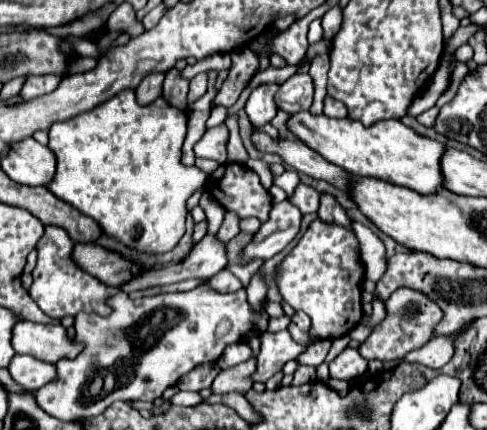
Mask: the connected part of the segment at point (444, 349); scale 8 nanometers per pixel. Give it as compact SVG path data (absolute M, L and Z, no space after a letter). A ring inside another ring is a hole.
M462 331L454 333L454 335L448 335L448 337L434 337L432 341L428 341L428 345L424 345L422 349L416 349L412 353L408 353L404 357L404 361L416 361L416 363L422 363L426 367L432 367L432 369L440 369L444 367L450 357L454 355L454 337L460 335Z

